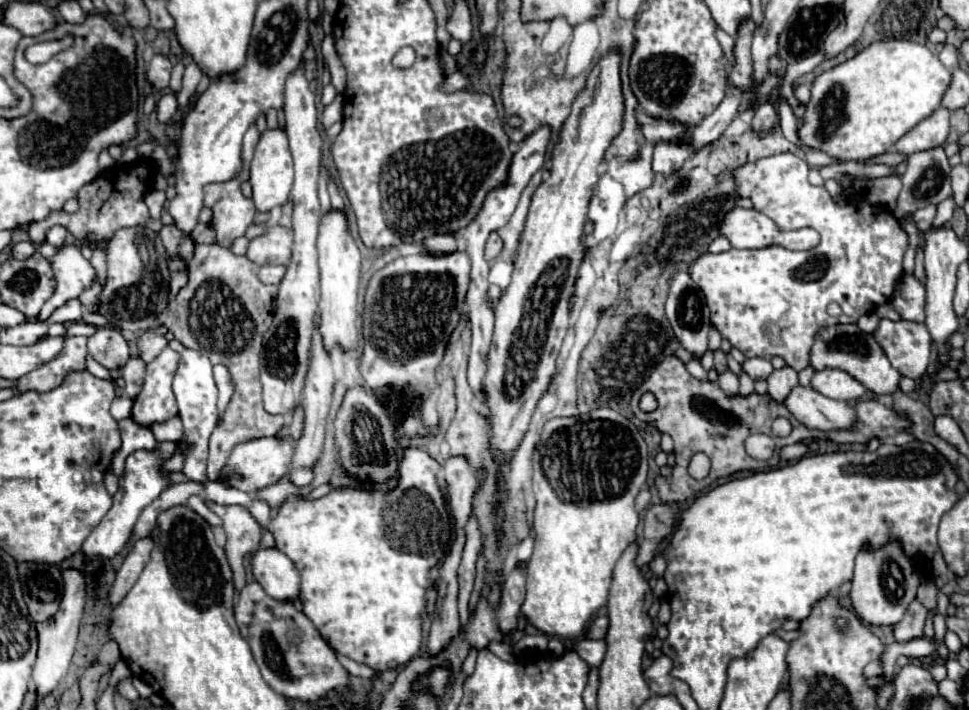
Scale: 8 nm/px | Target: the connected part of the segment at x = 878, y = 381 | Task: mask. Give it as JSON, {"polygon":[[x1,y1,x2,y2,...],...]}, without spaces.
{"polygon":[[855,324,831,326,827,330,821,330,817,334,813,350,811,350,811,366,815,370,823,370,823,368,845,370,855,380,859,380,869,392,873,392,877,396,893,394,899,388,899,380,901,380,901,374,891,366,883,348,875,342,875,338,871,334,859,332]]}

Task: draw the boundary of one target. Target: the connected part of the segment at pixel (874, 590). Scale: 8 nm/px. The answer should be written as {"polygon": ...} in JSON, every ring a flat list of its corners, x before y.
{"polygon":[[891,542,877,552,861,552,855,560,855,576,853,576,853,610,861,618,863,624,869,626,895,626,903,620,907,606,915,600,915,592,919,586,919,576,903,554,901,546]]}

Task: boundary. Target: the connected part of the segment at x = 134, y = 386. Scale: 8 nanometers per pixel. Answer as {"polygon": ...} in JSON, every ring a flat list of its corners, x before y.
{"polygon":[[131,358,121,368,121,378,125,380,125,398,135,398,141,390,143,378,145,378,145,362,141,358]]}

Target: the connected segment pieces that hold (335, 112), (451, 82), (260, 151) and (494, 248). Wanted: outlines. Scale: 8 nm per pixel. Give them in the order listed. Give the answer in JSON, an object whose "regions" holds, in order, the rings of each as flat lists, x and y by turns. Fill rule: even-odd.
{"regions":[[[337,96,337,98,323,110,321,124,323,124,323,128,329,128,331,124,339,122,341,118,343,118,343,100,341,100,341,96]],[[461,70,453,72,453,74,447,76,445,82,443,82,443,90,445,90,445,92,461,90,461,88,465,88,465,86,469,86,469,76,467,76,465,72,461,72]],[[267,130,257,148,255,148,255,156,251,162,251,188,253,188,253,204,257,208,257,212,271,212,277,206,283,206,289,198,291,186,293,186,293,162,291,162,291,154,289,154,289,146,287,146,287,134,283,130]],[[497,232,491,234,487,244,485,244,485,260,493,260,495,256,499,256,501,248,503,248,503,240,499,238,499,234]]]}

